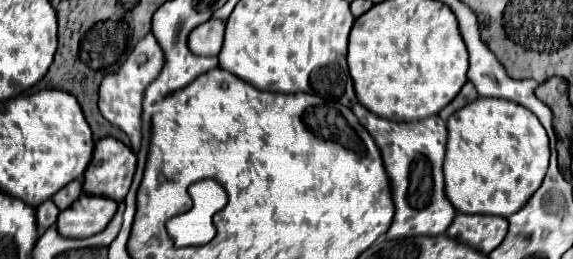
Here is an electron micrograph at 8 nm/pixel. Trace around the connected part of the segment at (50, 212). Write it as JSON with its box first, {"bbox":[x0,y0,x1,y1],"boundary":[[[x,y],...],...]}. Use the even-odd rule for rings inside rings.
{"bbox":[36,201,58,231],"boundary":[[[46,201],[42,205],[36,207],[36,225],[40,231],[46,231],[50,227],[56,225],[56,219],[58,219],[58,207],[52,203],[52,201]]]}

